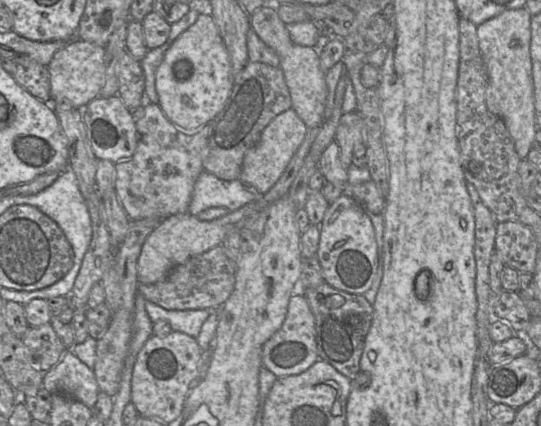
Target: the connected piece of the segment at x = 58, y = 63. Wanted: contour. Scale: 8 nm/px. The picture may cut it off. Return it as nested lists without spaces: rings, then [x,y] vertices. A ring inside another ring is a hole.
[[[79,38],[64,45],[47,66],[50,74],[51,98],[54,102],[67,102],[77,109],[83,109],[93,99],[100,96],[105,82],[105,47]]]

